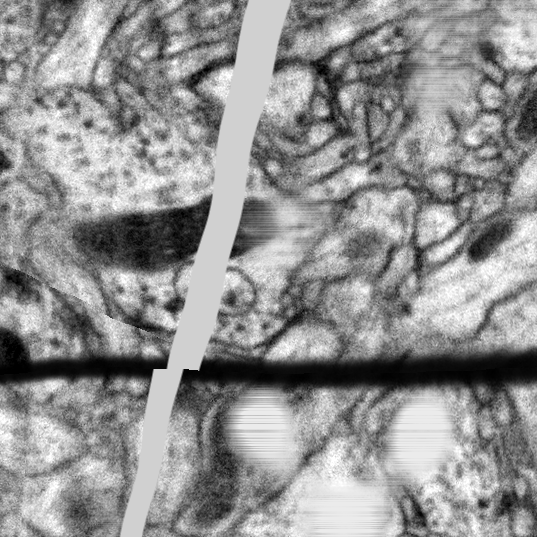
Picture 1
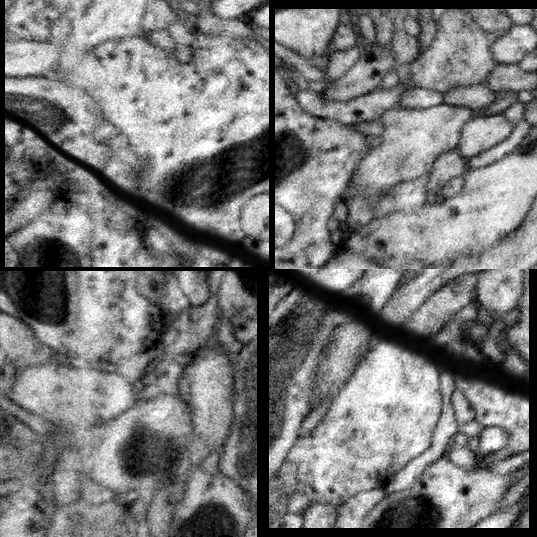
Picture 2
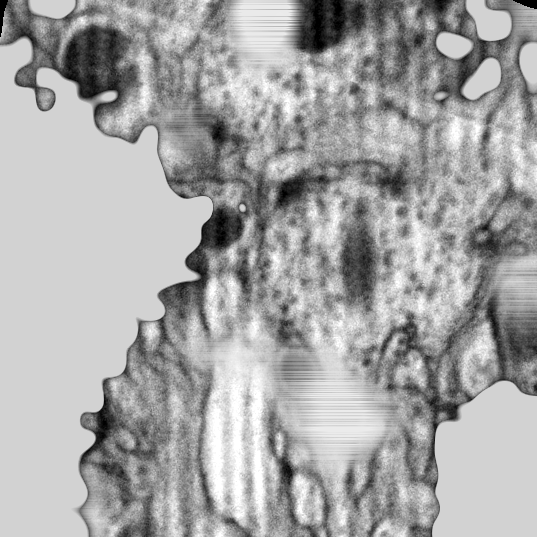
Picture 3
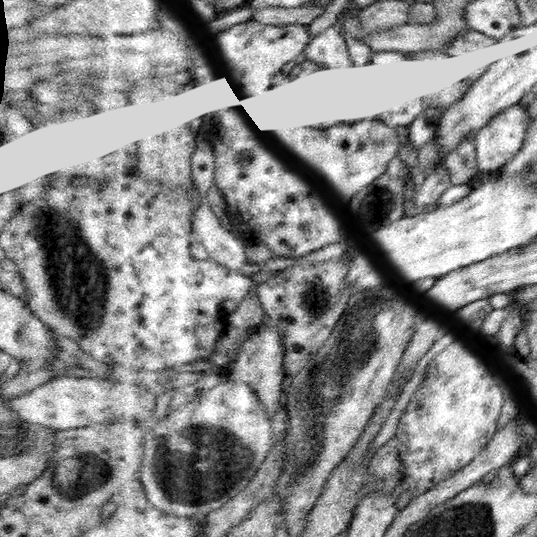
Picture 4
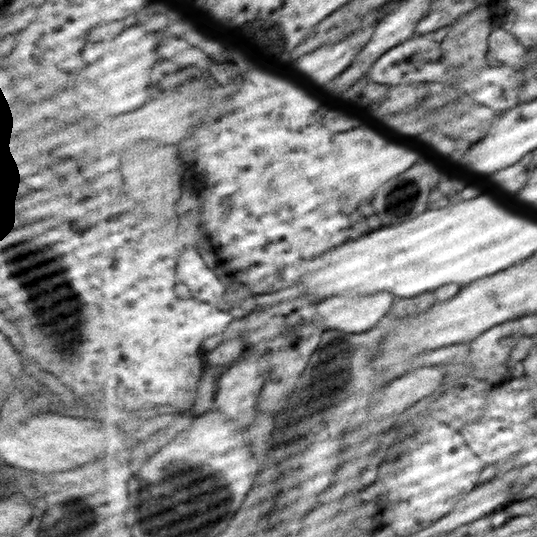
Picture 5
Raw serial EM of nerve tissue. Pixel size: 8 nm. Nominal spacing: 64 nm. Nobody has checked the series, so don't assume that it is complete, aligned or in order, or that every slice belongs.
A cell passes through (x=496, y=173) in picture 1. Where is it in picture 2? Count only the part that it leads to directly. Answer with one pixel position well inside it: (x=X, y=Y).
(x=505, y=78)

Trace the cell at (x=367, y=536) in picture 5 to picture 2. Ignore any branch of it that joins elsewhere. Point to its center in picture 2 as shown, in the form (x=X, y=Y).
(x=321, y=520)

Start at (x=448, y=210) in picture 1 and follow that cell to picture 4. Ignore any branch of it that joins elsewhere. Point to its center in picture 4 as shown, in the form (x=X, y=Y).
(x=496, y=147)

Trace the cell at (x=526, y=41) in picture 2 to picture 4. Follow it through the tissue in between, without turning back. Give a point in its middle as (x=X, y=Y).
(x=495, y=16)

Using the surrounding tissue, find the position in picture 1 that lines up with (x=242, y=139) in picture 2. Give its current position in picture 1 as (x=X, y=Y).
(x=182, y=207)

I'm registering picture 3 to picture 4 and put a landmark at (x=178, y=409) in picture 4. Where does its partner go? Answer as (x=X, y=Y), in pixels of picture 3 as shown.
(x=160, y=70)

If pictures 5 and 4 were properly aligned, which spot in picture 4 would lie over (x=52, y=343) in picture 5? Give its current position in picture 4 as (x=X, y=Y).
(x=72, y=307)

